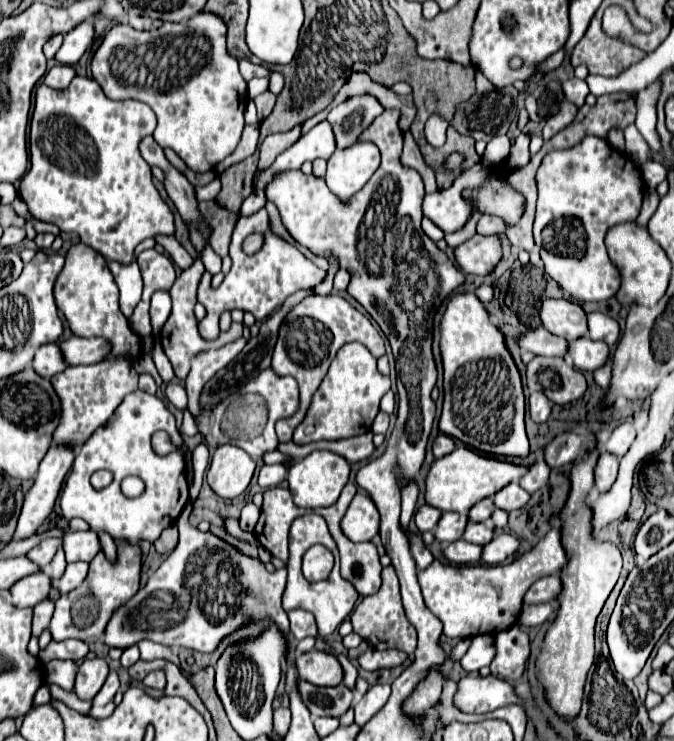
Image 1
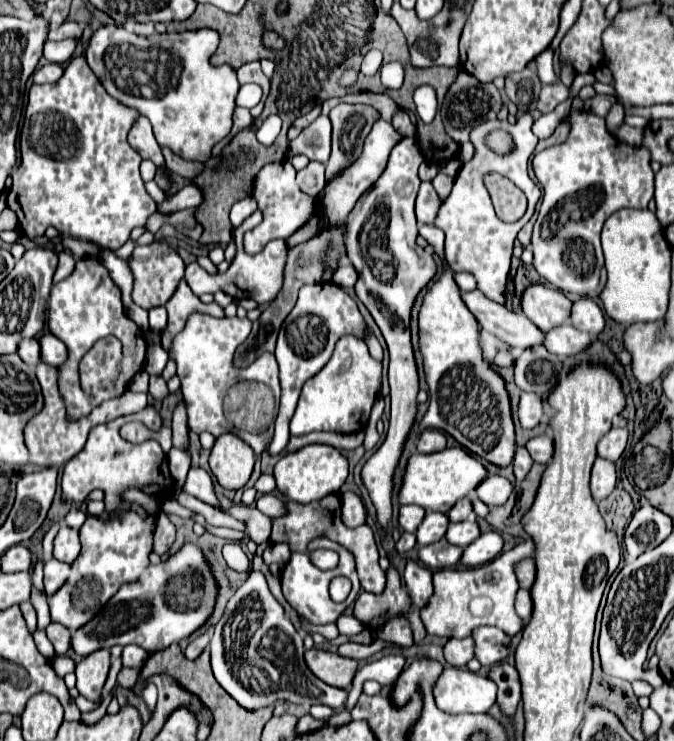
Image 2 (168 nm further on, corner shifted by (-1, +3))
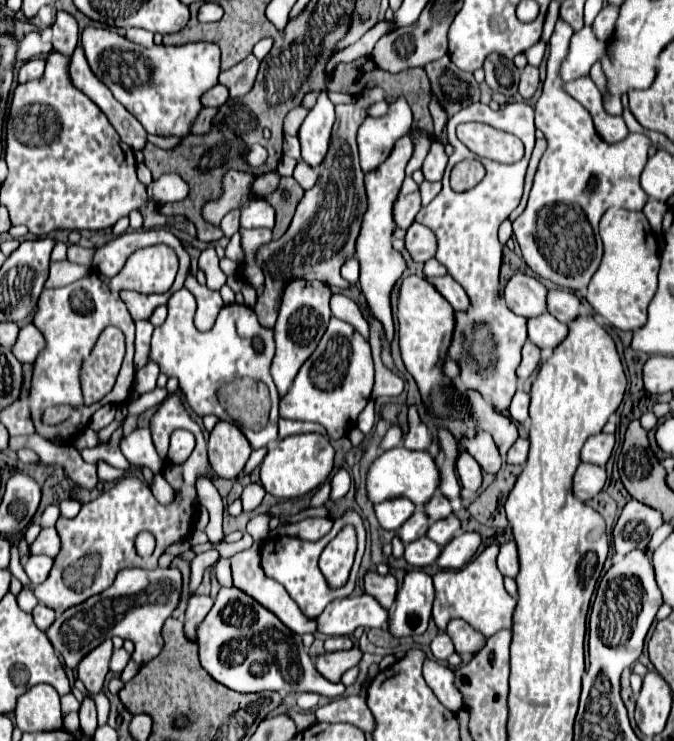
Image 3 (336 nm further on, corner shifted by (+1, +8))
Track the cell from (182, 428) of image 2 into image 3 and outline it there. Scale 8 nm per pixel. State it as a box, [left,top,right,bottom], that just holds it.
[169,430,195,462]

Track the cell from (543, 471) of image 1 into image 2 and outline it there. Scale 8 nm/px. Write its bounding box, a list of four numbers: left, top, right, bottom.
[513,447,533,481]

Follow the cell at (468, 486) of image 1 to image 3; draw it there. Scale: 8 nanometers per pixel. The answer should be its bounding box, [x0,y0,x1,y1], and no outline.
[365,448,439,508]

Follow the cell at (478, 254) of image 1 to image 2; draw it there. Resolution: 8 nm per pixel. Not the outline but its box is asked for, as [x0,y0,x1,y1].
[435,113,541,303]

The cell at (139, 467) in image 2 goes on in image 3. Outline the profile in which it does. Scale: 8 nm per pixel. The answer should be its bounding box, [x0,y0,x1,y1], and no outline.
[81,428,129,470]

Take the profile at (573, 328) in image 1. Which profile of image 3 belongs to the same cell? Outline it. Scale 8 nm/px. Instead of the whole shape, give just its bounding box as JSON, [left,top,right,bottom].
[503,272,547,318]

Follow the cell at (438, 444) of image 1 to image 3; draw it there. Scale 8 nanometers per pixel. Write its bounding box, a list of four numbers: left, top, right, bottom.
[403,416,433,450]

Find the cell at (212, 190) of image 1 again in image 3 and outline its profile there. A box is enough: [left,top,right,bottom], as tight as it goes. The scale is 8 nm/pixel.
[149,174,187,204]

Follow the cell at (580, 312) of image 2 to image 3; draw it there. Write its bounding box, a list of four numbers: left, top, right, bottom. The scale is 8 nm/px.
[547,288,583,324]

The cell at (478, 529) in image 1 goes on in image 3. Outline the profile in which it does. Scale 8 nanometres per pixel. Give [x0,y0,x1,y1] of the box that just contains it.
[427,516,461,546]

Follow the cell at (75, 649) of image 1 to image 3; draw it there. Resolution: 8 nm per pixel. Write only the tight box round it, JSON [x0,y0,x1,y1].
[31,604,55,630]

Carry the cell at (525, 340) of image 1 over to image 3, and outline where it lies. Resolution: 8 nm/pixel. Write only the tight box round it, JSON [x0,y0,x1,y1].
[425,276,467,310]

